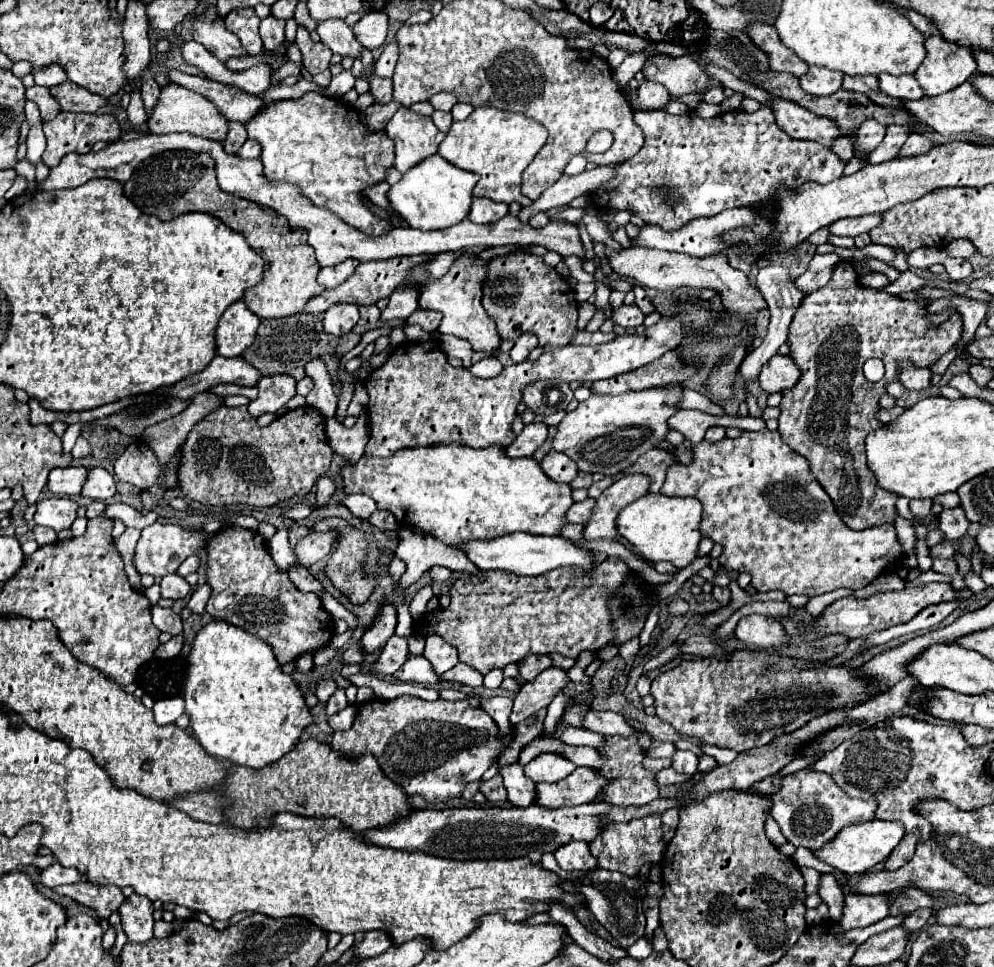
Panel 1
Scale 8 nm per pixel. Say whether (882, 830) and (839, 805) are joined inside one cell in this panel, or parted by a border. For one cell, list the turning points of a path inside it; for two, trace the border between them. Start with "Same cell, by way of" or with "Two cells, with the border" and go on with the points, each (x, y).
Two cells, with the border (812, 850), (819, 849), (822, 845), (828, 844), (828, 841), (833, 841), (834, 837), (844, 827), (861, 825), (862, 823), (873, 821), (875, 818)

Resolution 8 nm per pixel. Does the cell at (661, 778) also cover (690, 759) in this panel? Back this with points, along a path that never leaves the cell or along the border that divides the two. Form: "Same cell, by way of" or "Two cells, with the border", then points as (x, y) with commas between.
Two cells, with the border (671, 766), (675, 769), (675, 772), (688, 775), (688, 777), (691, 778)

